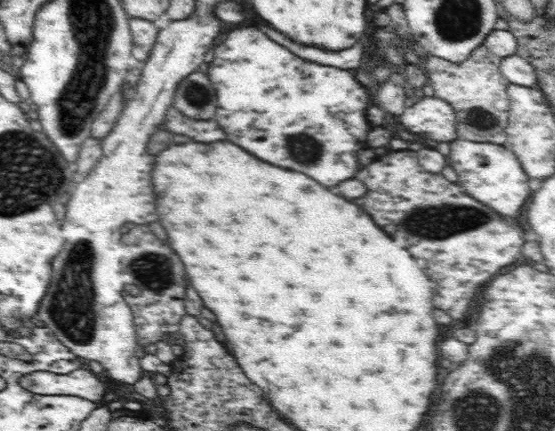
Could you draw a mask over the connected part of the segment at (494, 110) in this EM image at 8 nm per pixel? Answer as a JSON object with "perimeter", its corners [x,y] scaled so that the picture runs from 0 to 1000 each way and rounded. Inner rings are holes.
{"perimeter":[[[872,102],[854,111],[852,121],[829,146],[777,128],[768,130],[762,139],[771,197],[780,204],[782,223],[807,237],[823,265],[822,299],[829,320],[847,327],[874,327],[899,336],[908,336],[914,329],[910,295],[915,283],[919,234],[912,211],[915,186],[901,165],[903,142],[905,135],[888,125]],[[856,278],[881,278],[881,288],[877,288],[877,297],[870,297],[870,292],[859,292]]]}

